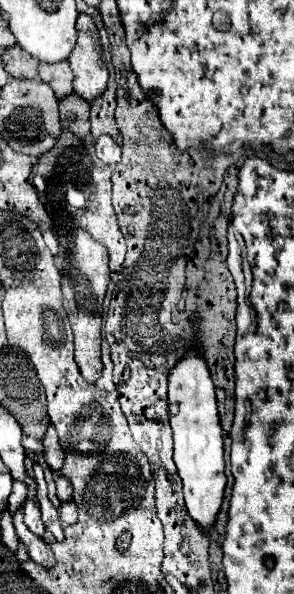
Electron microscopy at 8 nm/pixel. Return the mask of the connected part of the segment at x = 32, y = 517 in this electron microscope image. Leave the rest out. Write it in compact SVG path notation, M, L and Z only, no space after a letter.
M27 498L27 502L25 502L25 526L37 536L43 536L43 532L45 532L45 524L41 520L39 506L33 498Z

